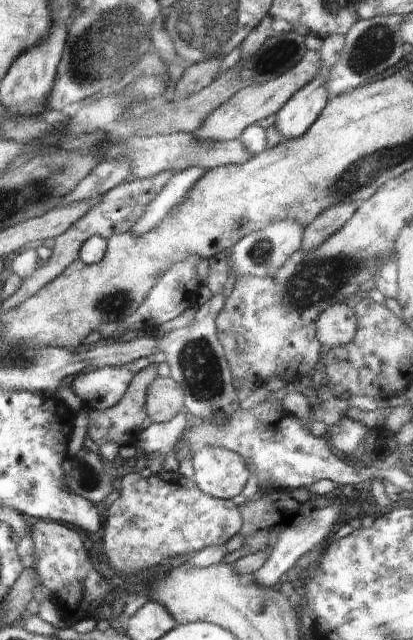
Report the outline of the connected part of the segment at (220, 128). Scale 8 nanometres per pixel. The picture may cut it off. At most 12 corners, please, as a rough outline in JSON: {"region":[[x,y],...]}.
{"region":[[319,50],[265,84],[242,87],[193,133],[238,140],[315,79]]}

